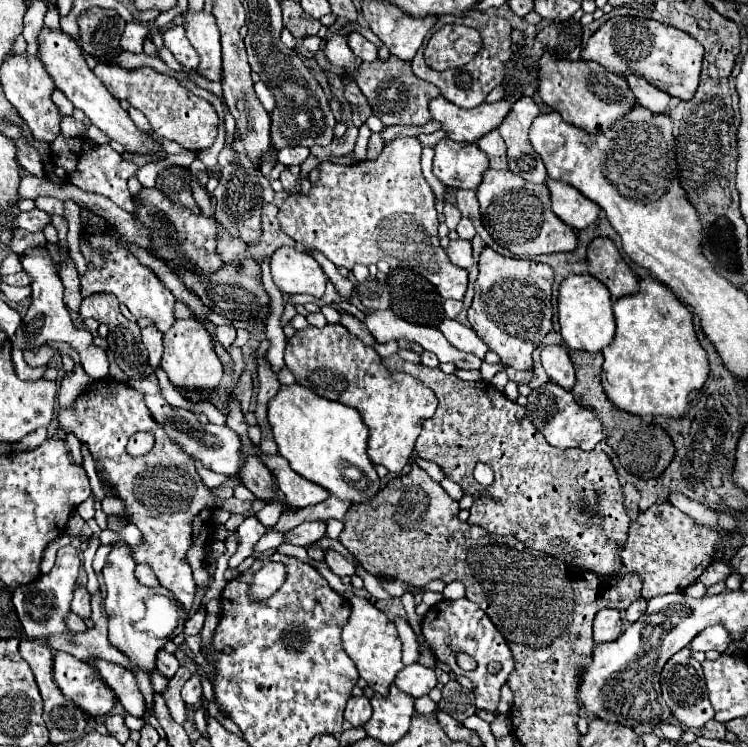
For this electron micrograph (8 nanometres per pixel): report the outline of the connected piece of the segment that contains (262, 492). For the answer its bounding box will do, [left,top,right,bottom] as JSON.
[241,459,273,501]

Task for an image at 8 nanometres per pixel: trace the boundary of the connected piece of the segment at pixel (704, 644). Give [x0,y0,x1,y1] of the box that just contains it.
[691,623,731,653]

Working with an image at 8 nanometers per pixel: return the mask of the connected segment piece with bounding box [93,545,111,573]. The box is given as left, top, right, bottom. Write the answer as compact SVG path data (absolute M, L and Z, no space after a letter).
M101 545L95 553L95 559L93 559L93 569L99 573L103 567L105 567L105 561L107 561L107 555L109 555L109 547L111 545Z

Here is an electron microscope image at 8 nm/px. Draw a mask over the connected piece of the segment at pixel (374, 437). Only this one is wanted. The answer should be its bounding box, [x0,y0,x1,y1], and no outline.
[285,323,437,473]

